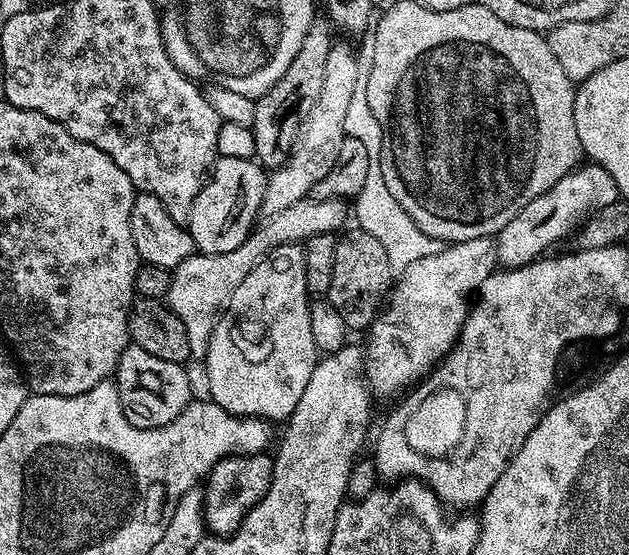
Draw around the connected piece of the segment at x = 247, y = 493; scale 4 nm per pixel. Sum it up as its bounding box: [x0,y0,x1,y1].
[204,455,274,536]

